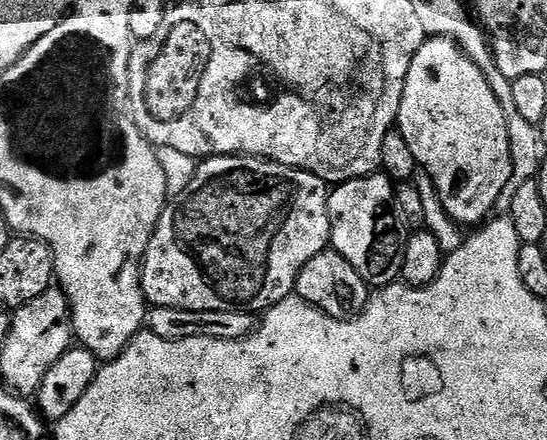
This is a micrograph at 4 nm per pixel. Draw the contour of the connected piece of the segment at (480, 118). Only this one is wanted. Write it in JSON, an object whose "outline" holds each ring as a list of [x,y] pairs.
{"outline":[[[431,37],[421,45],[421,49],[417,49],[417,57],[413,57],[413,65],[409,65],[397,129],[409,144],[409,150],[413,152],[422,174],[424,171],[428,175],[426,178],[434,194],[435,191],[439,194],[439,203],[453,222],[474,228],[492,214],[491,210],[494,212],[498,208],[499,198],[511,173],[509,129],[505,125],[505,113],[501,113],[501,105],[497,105],[497,97],[493,97],[489,81],[481,77],[481,69],[477,69],[477,65],[465,57],[463,50],[452,39]]]}

